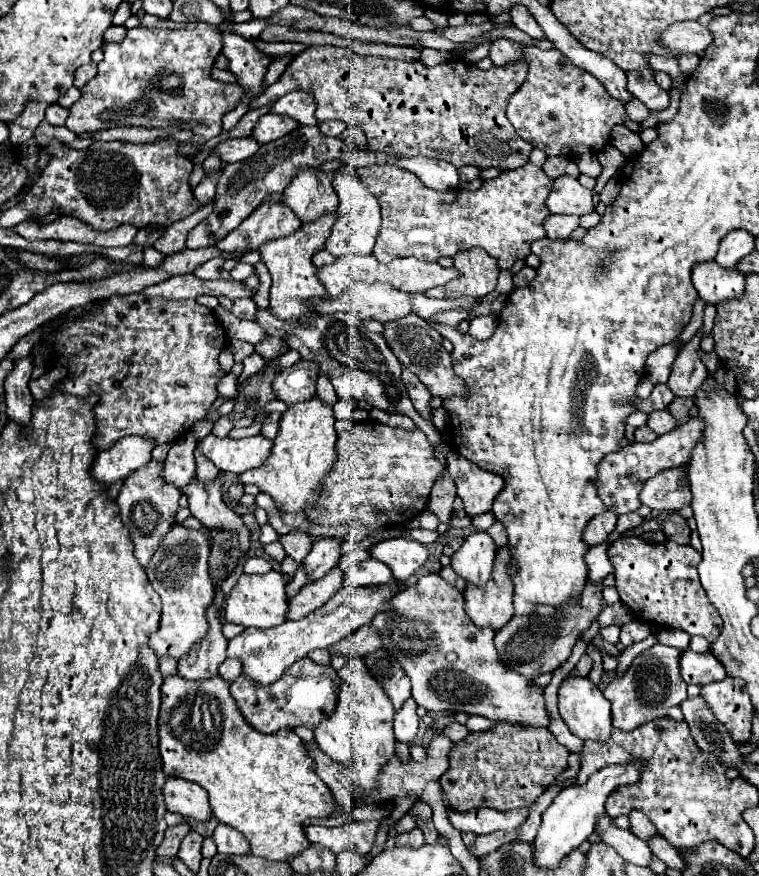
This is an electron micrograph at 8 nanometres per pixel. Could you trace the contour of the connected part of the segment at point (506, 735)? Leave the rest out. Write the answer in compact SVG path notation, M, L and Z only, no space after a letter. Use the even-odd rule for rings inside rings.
M496 723L492 729L482 733L468 733L468 737L460 743L454 743L448 759L450 767L440 777L440 785L448 795L452 809L470 811L472 807L494 807L498 811L510 811L516 807L532 805L546 785L550 785L566 767L568 767L568 749L562 747L556 737L548 729L526 729L510 723Z

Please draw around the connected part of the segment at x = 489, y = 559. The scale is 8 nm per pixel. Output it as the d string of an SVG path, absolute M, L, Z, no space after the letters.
M478 531L464 539L462 547L452 557L452 569L466 583L484 587L492 575L496 545L486 531Z

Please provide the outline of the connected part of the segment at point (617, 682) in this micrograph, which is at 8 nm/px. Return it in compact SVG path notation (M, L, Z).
M652 645L650 649L646 649L644 653L640 653L638 657L634 657L632 665L626 669L624 675L616 675L608 687L604 689L604 697L612 703L612 725L616 729L622 729L622 731L632 731L652 719L658 719L658 717L666 717L666 711L674 705L680 705L684 699L686 699L686 683L684 679L680 677L680 667L678 667L678 661L680 661L680 655L682 655L682 649L676 649L676 647L668 647L668 645Z

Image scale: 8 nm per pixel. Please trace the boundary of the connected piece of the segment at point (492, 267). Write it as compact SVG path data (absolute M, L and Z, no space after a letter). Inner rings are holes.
M484 249L460 251L454 257L454 267L460 269L460 277L446 285L448 297L484 297L494 291L498 283L498 261L490 257Z

